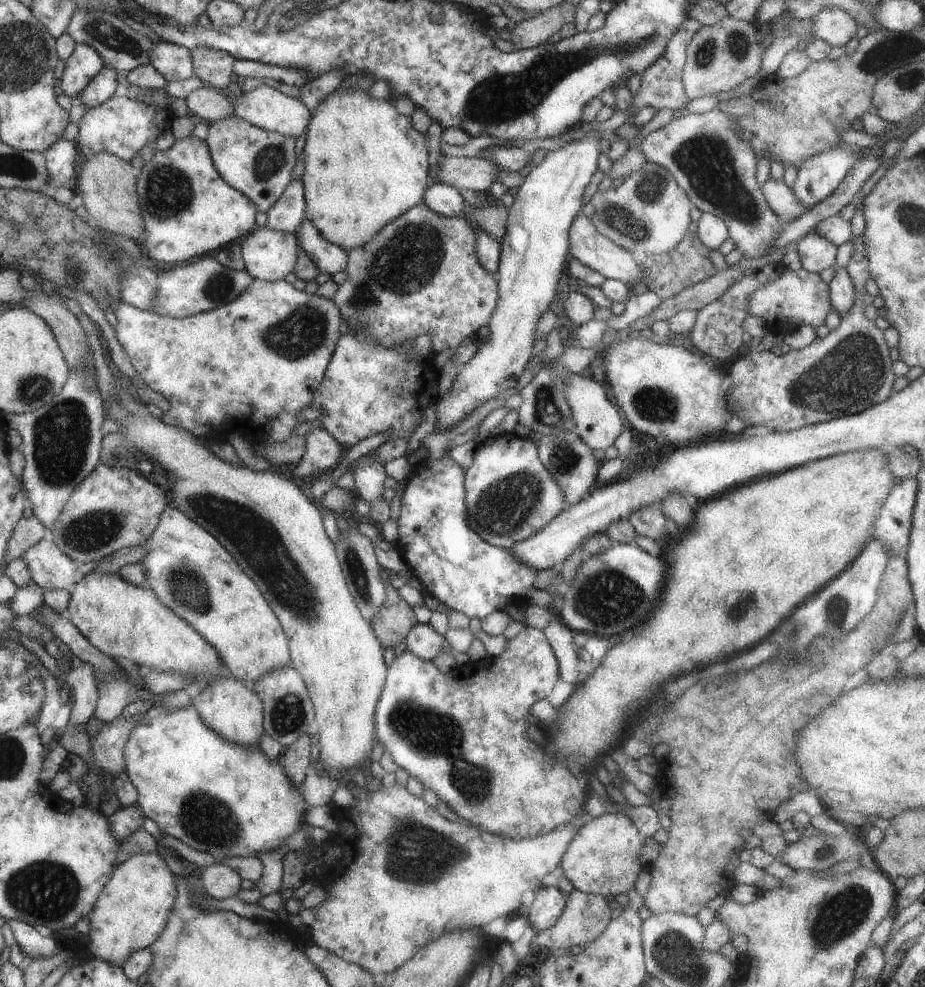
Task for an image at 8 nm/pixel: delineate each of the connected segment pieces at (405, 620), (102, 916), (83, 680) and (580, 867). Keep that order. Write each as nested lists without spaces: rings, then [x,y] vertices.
[[[381,568],[380,572],[386,587],[385,600],[375,612],[370,624],[380,647],[391,649],[391,646],[404,640],[405,635],[415,626],[416,621],[411,607],[403,602],[396,588],[389,586],[389,578],[393,572],[384,568]]]
[[[157,853],[127,858],[111,872],[87,914],[89,953],[101,962],[121,966],[131,954],[147,948],[159,936],[174,900],[173,874]]]
[[[81,663],[81,668],[71,668],[65,676],[65,689],[71,694],[71,709],[67,725],[81,727],[92,716],[97,700],[95,680],[91,678],[91,665]]]
[[[611,810],[590,818],[575,832],[558,866],[574,890],[599,895],[604,899],[609,896],[616,899],[625,897],[626,892],[634,888],[637,876],[643,869],[639,862],[643,841],[629,818]]]

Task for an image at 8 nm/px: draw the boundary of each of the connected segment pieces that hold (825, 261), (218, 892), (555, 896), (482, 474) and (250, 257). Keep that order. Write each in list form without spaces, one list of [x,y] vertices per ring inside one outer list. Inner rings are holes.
[[[808,232],[793,244],[801,268],[811,274],[820,274],[834,265],[836,246],[815,232]]]
[[[213,863],[199,869],[198,880],[207,896],[220,901],[237,894],[241,878],[238,872],[231,870],[229,866]]]
[[[540,886],[534,894],[534,900],[527,912],[527,920],[530,927],[539,932],[551,926],[559,918],[565,906],[565,894],[553,886]]]
[[[501,434],[485,439],[476,446],[473,460],[464,469],[463,474],[465,474],[464,503],[468,526],[481,540],[496,547],[506,549],[515,542],[529,538],[567,508],[563,504],[563,494],[559,486],[553,482],[553,478],[537,458],[535,444],[529,437],[519,438],[512,434]]]
[[[256,227],[246,234],[240,245],[240,255],[244,270],[252,279],[273,282],[293,270],[298,249],[294,234]]]

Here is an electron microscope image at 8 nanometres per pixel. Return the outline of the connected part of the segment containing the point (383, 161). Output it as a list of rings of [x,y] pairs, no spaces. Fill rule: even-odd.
[[[337,86],[333,92],[329,92],[328,96],[323,96],[315,111],[310,112],[309,122],[305,127],[305,143],[303,144],[302,154],[304,168],[300,178],[303,186],[304,194],[304,217],[315,226],[315,230],[319,234],[323,235],[323,238],[327,239],[327,242],[343,248],[343,250],[358,249],[359,246],[365,246],[367,242],[371,240],[391,220],[395,220],[399,214],[403,214],[406,210],[409,210],[412,206],[417,203],[421,203],[423,193],[428,186],[428,173],[429,173],[429,162],[427,159],[427,136],[425,133],[417,132],[408,116],[403,116],[395,110],[395,106],[391,102],[387,102],[387,99],[383,98],[371,98],[369,92],[366,90],[359,90],[359,88],[343,88],[343,86]]]

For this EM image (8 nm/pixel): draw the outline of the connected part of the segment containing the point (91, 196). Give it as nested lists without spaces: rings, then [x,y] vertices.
[[[99,152],[93,158],[85,158],[81,162],[72,187],[76,194],[80,194],[83,206],[95,220],[97,228],[139,244],[143,240],[143,222],[137,204],[136,176],[129,162],[123,162],[121,158],[115,158],[107,152]]]

